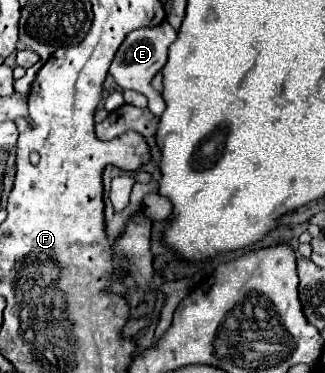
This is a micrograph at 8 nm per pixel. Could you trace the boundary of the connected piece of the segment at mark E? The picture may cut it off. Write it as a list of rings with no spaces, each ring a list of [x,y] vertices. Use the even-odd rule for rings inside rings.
[[[163,22],[161,26],[155,26],[155,28],[133,30],[123,40],[123,44],[117,50],[117,54],[115,54],[113,62],[111,62],[111,68],[109,68],[109,74],[113,76],[113,80],[123,90],[135,90],[135,92],[139,92],[139,94],[143,94],[147,98],[147,102],[149,102],[147,108],[153,114],[161,114],[165,110],[165,102],[163,102],[161,94],[151,86],[151,80],[163,68],[163,64],[167,62],[167,50],[169,50],[169,46],[171,46],[171,42],[175,38],[177,38],[177,32],[167,22]]]

